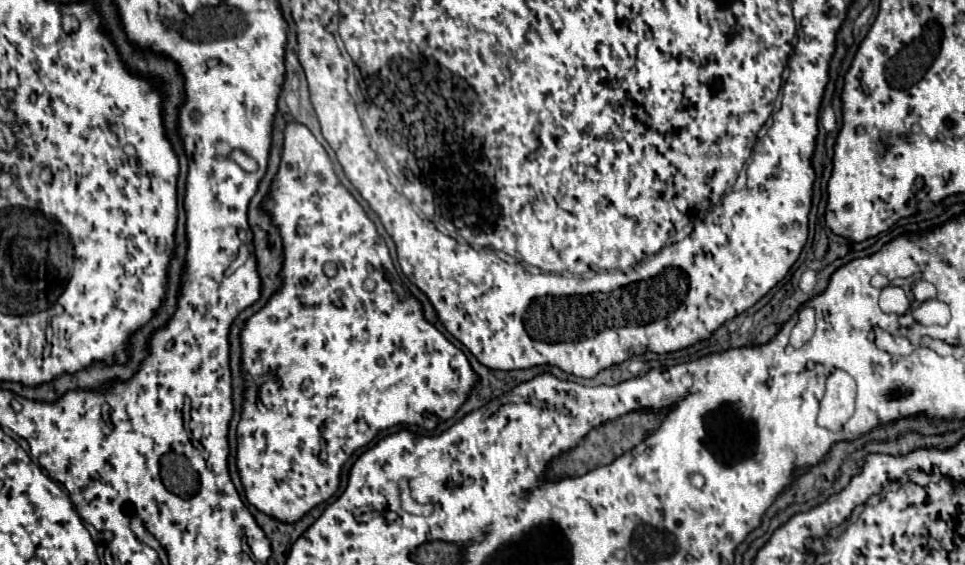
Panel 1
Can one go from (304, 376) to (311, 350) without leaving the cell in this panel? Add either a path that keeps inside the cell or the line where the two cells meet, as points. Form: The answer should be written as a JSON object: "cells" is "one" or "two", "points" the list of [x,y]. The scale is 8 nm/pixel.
{"cells":"one","points":[[309,364]]}

